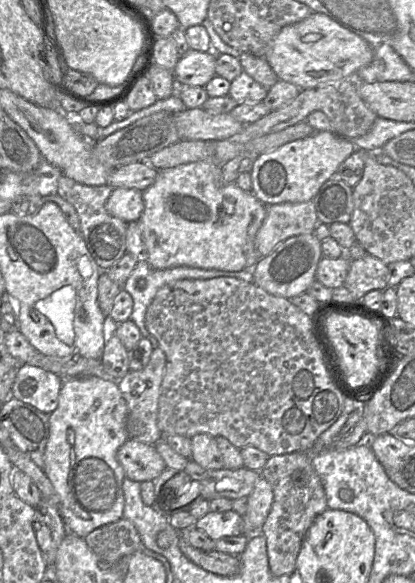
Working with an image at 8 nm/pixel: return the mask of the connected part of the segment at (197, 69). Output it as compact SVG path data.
M189 49L180 56L173 75L177 86L202 86L215 76L216 71L215 52L207 52Z

